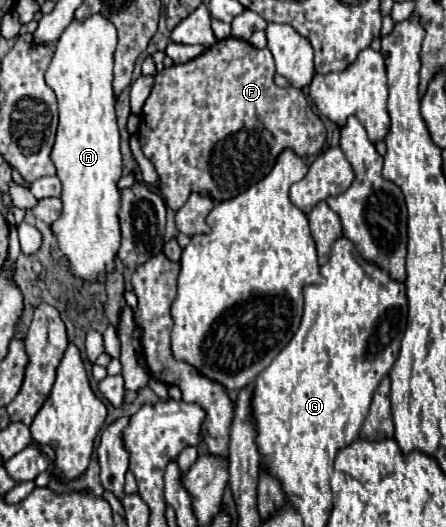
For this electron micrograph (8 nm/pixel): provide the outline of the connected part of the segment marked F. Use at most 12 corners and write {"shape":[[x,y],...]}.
{"shape":[[235,37],[155,75],[139,143],[169,209],[323,149]]}

